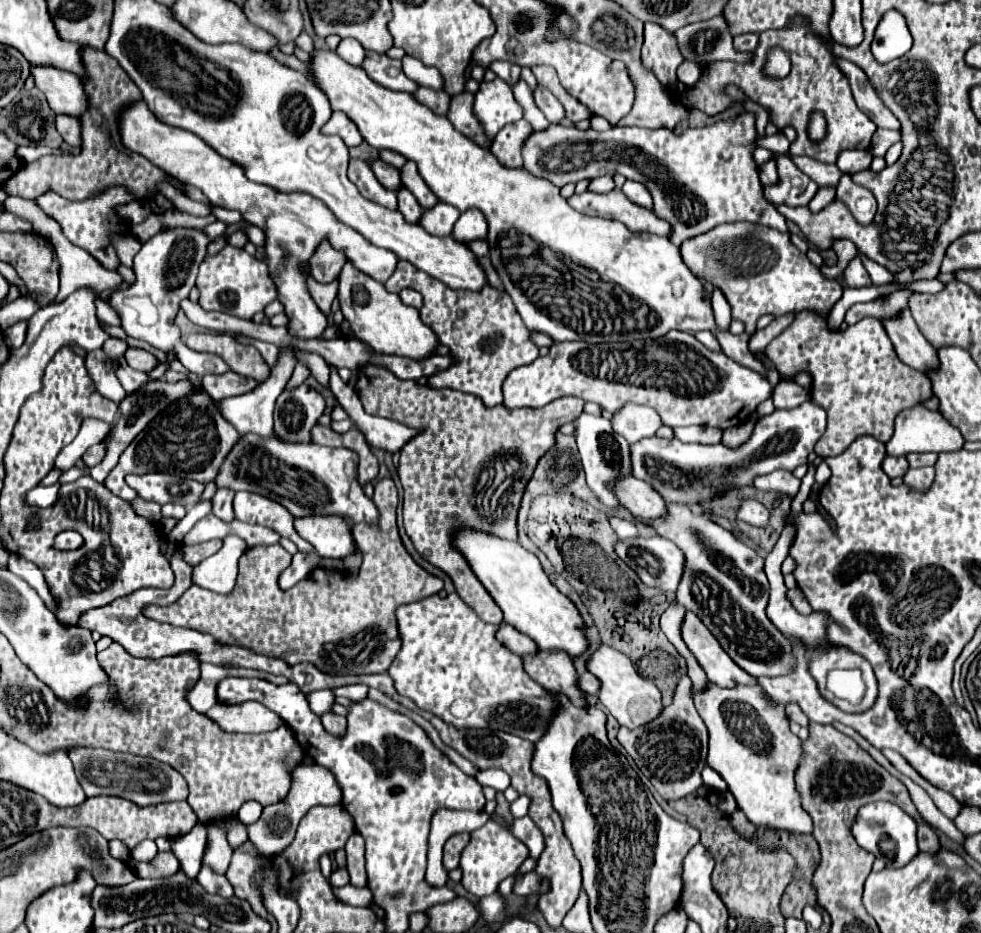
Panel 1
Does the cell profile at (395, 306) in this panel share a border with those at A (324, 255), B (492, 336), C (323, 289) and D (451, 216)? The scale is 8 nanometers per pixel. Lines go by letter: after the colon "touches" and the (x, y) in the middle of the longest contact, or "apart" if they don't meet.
A: touches (341, 270)
B: touches (429, 327)
C: touches (337, 287)
D: apart

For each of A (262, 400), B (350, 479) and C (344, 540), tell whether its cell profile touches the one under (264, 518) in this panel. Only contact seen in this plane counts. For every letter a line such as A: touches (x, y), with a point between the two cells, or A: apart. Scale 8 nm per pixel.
A: apart
B: touches (268, 498)
C: touches (302, 536)

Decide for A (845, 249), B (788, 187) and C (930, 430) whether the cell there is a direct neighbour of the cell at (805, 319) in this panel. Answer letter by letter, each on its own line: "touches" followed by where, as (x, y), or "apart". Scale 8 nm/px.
A: apart
B: apart
C: touches (896, 417)

